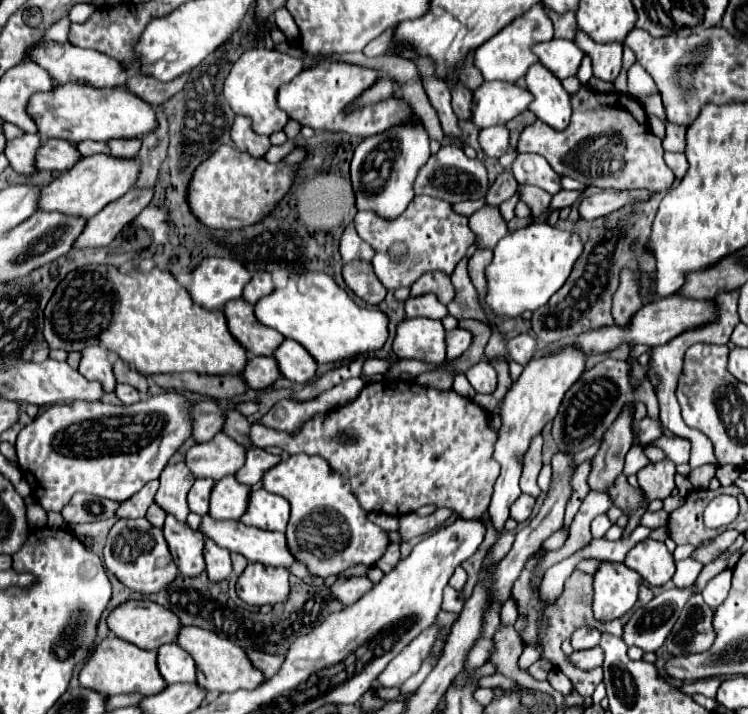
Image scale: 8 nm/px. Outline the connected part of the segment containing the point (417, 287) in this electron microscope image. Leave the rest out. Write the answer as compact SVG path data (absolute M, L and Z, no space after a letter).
M432 271L432 273L422 275L410 289L410 297L420 297L426 293L434 293L440 303L448 305L454 299L456 291L454 291L454 285L446 273Z

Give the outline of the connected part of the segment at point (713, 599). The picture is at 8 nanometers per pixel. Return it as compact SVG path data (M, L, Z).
M726 569L726 571L722 571L720 575L716 575L716 577L706 585L706 589L702 591L704 601L706 601L712 609L716 609L716 607L718 607L720 603L724 603L724 599L728 597L730 579L732 579L732 571Z

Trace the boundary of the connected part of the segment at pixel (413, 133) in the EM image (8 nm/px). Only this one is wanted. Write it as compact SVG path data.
M420 123L394 127L382 135L364 139L352 157L350 179L358 211L376 211L382 219L396 219L414 199L414 179L430 157L430 137Z

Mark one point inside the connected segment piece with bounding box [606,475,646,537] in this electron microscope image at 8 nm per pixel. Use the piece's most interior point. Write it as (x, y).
(629, 499)

